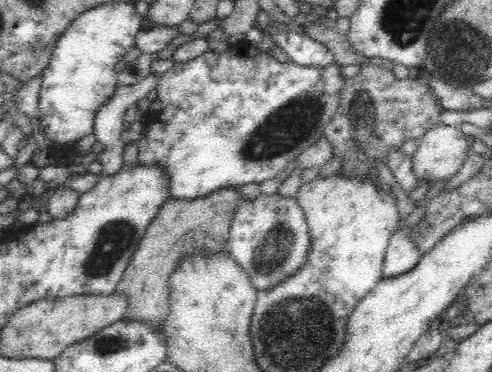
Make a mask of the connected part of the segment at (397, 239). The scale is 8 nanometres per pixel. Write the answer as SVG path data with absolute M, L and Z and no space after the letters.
M409 226L397 228L390 237L382 265L382 279L397 277L411 271L422 258L423 254L408 237L408 228Z

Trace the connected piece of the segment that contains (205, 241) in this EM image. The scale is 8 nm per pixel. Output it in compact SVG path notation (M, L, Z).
M232 187L215 190L200 198L186 200L169 197L163 202L144 236L139 240L140 244L114 290L128 297L128 308L122 318L124 321L134 319L148 324L153 330L163 330L169 313L168 284L172 271L182 257L194 253L213 255L226 247L233 214L242 199L237 188Z

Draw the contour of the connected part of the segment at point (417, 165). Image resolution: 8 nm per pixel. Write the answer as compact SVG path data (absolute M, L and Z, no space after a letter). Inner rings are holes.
M438 123L426 132L418 142L417 151L411 157L412 170L417 182L438 182L454 176L471 151L468 148L467 136L460 128Z

